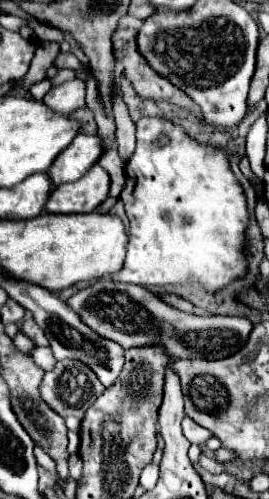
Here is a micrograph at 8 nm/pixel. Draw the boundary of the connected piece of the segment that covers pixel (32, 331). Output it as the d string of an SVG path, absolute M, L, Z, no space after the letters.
M33 319L23 321L21 331L23 331L27 337L31 337L31 339L33 339L37 345L49 345L49 341L47 341L47 337L45 337L43 329L41 329L39 325L35 325L35 321L33 321Z

